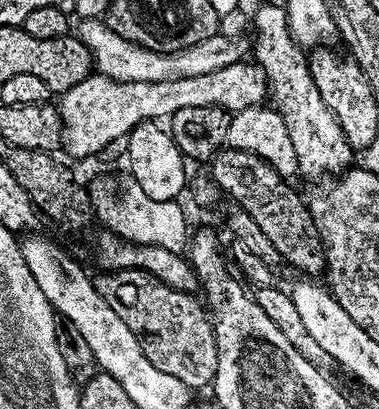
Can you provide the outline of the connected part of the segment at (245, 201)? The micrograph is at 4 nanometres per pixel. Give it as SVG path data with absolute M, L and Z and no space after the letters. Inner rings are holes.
M225 147L210 161L210 175L213 181L228 196L233 205L250 214L258 222L259 229L270 238L271 245L278 250L285 265L294 267L308 278L319 277L326 264L324 240L320 237L318 226L310 214L305 197L300 197L291 188L289 181L274 170L258 154L250 154L241 148Z

